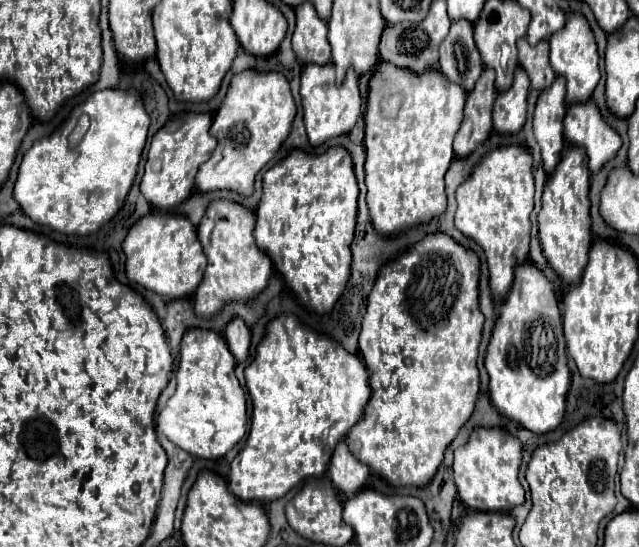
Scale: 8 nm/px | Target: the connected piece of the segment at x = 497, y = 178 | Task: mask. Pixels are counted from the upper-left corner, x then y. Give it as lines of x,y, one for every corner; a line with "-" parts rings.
498,147
486,153
472,175
456,189
456,229
484,249
490,269
490,289
496,299
508,295
514,267
528,259
530,213
534,207
532,163
532,155
524,147

